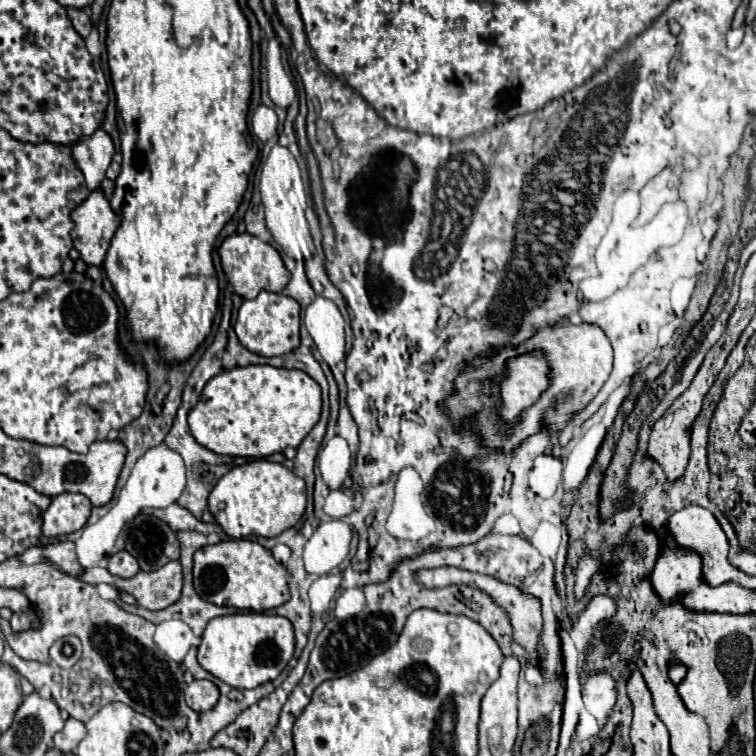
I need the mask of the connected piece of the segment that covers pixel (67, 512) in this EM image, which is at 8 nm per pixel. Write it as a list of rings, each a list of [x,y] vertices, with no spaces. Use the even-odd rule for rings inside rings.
[[[64,492],[60,496],[54,496],[48,510],[42,516],[44,536],[56,538],[80,530],[90,518],[90,510],[92,510],[92,502],[84,494]]]

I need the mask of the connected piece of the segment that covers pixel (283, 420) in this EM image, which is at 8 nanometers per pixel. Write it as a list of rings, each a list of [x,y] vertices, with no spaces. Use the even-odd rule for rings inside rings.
[[[236,366],[206,382],[200,400],[188,412],[188,426],[196,442],[216,454],[266,458],[284,452],[288,446],[298,448],[320,420],[320,410],[318,382],[306,372],[274,366]]]

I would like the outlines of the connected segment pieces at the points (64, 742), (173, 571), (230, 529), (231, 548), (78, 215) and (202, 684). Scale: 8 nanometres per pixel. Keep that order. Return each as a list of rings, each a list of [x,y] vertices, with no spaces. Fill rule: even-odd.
[[[68,718],[66,726],[54,736],[54,746],[62,752],[74,752],[84,736],[86,736],[84,722],[80,722],[76,718]]]
[[[170,560],[170,564],[164,564],[154,572],[140,570],[130,580],[118,578],[102,566],[94,566],[82,572],[80,578],[86,580],[88,584],[98,584],[98,582],[112,584],[114,588],[132,594],[136,602],[148,610],[162,610],[174,604],[180,598],[180,590],[182,590],[182,568],[180,562],[176,560]]]
[[[252,460],[232,468],[218,480],[208,496],[208,510],[220,528],[232,538],[264,536],[274,538],[292,528],[306,508],[306,486],[292,470],[270,460]]]
[[[224,540],[196,550],[194,588],[206,602],[252,612],[278,608],[278,604],[284,604],[290,598],[288,570],[274,560],[270,550],[252,540]]]
[[[98,188],[92,190],[78,208],[74,208],[70,218],[74,222],[74,248],[80,252],[82,260],[88,266],[102,266],[106,248],[110,246],[110,240],[122,216],[110,208],[110,202],[106,200],[102,188]]]
[[[194,680],[186,688],[186,704],[196,712],[206,712],[216,706],[220,692],[210,680]]]

